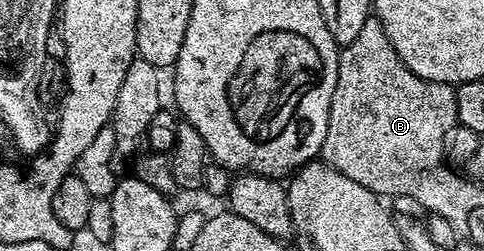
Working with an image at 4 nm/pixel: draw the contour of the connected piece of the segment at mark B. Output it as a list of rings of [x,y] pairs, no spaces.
[[[369,17],[358,37],[340,47],[338,81],[330,101],[326,141],[320,150],[323,162],[346,173],[350,181],[366,185],[366,189],[378,196],[414,197],[424,206],[425,212],[446,217],[457,232],[463,233],[468,228],[468,215],[460,211],[460,186],[465,176],[460,173],[444,175],[444,135],[455,126],[456,87],[450,83],[426,81],[413,73],[402,57],[398,57],[394,45],[390,45],[390,37],[386,37],[386,29],[382,29],[380,19]]]

